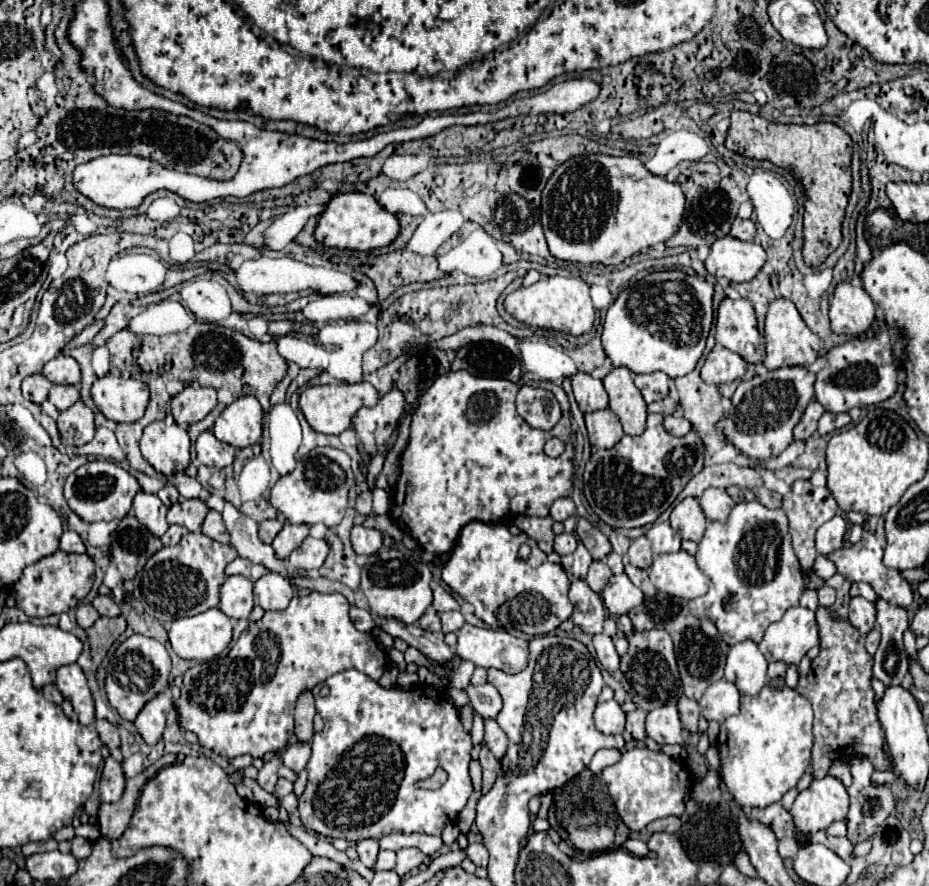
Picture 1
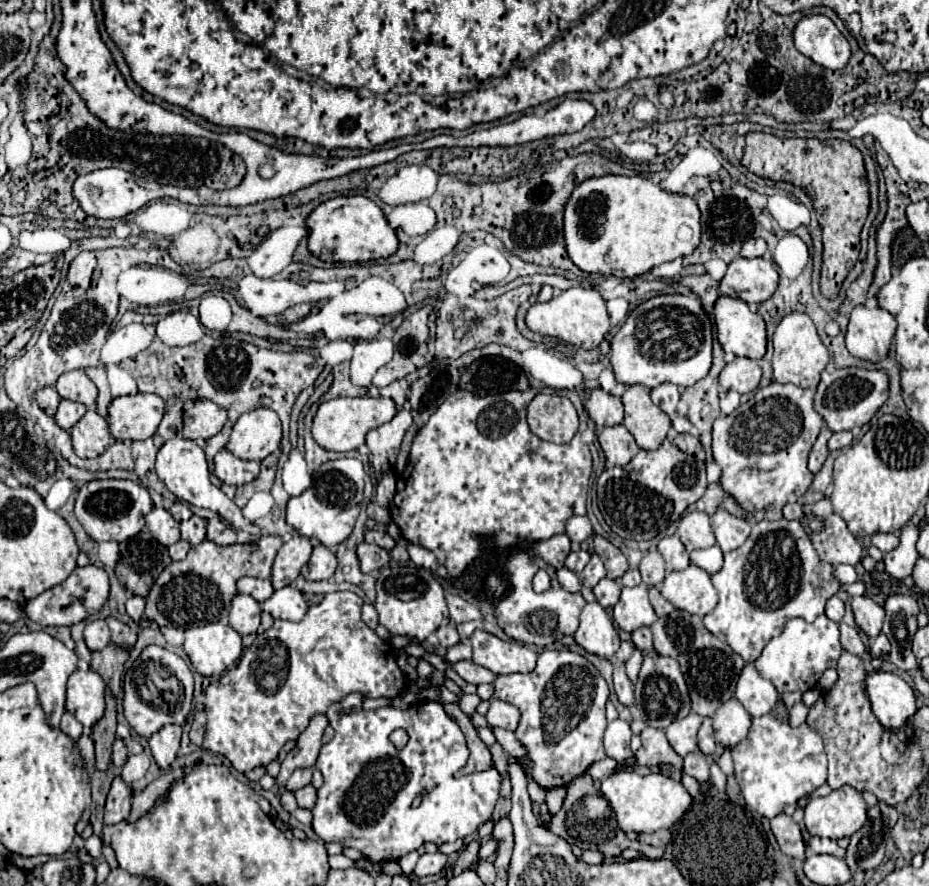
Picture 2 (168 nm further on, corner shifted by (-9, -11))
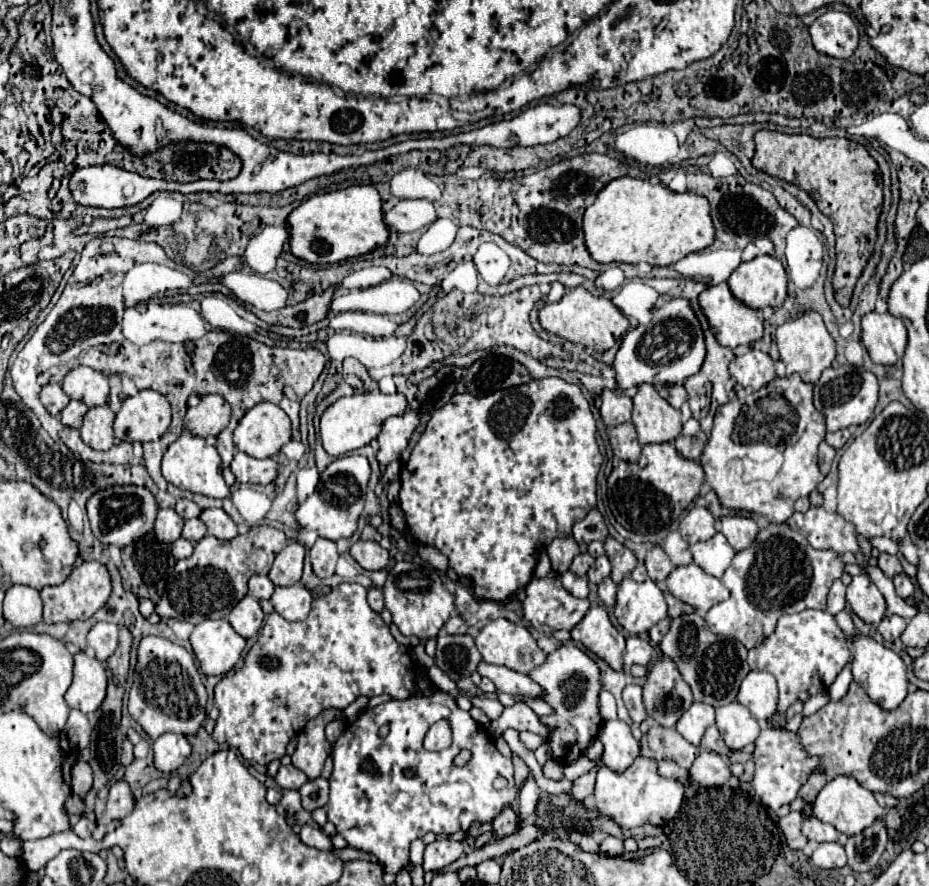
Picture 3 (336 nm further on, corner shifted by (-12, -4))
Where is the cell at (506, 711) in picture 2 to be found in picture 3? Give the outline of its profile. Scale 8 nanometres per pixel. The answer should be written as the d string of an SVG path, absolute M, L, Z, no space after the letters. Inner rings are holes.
M522 702L514 704L514 706L510 706L510 708L504 708L504 712L502 712L496 720L492 720L492 724L490 724L490 734L492 734L494 738L498 738L498 736L502 736L504 730L508 730L508 728L514 728L514 730L518 730L518 732L528 730L528 732L538 734L538 736L544 738L544 740L548 740L548 734L550 734L550 726L546 726L546 724L540 720L540 716L538 716L530 706L526 706L526 704L522 704Z

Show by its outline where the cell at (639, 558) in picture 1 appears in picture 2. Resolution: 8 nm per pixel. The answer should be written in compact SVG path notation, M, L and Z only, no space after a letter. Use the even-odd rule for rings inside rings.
M649 551L643 559L641 559L641 577L643 577L643 583L647 587L659 587L663 577L665 577L665 569L663 569L665 561L663 561L663 555L659 551Z

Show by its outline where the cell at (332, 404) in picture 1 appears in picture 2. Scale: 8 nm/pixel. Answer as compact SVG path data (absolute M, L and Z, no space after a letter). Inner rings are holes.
M337 397L331 401L325 401L319 405L315 417L313 417L313 439L327 451L339 451L339 453L347 453L357 449L359 445L365 443L365 435L369 429L379 427L381 423L387 423L389 419L393 419L393 415L397 413L393 399L385 399L385 397Z

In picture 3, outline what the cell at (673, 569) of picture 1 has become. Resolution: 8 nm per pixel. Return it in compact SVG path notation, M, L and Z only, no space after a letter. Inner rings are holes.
M696 564L674 568L666 578L666 586L674 598L694 606L700 614L706 614L714 604L728 598L724 584Z

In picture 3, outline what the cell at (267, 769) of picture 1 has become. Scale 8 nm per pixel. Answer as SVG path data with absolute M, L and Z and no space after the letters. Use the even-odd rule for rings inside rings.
M328 710L316 716L306 724L306 728L298 734L298 746L292 754L292 764L302 770L308 780L320 776L324 760L330 756L330 742L324 736L324 726L336 718L340 718L340 710Z

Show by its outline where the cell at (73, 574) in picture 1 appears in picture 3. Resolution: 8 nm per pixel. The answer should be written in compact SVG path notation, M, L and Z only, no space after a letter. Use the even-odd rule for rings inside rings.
M84 562L82 566L74 568L72 574L60 586L48 586L40 590L40 598L44 602L44 622L58 624L58 622L72 622L72 620L86 620L106 604L110 590L112 584L110 584L108 570L100 562Z

